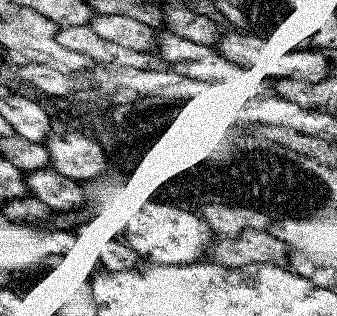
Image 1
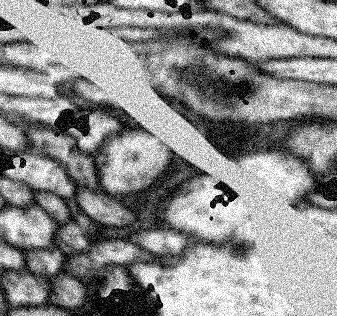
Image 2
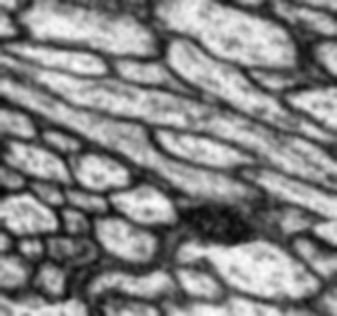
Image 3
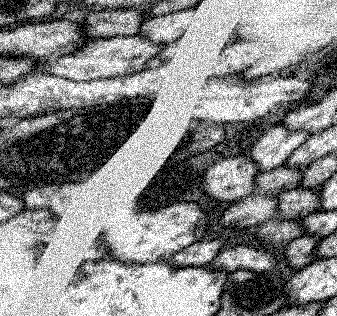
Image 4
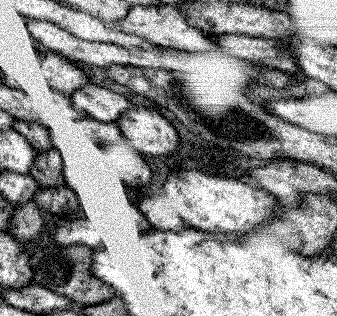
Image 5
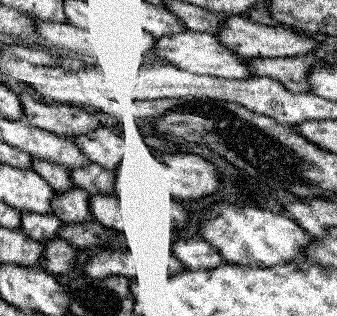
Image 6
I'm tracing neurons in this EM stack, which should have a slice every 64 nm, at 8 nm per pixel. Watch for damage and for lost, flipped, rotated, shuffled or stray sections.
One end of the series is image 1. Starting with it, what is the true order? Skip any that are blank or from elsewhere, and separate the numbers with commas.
1, 4, 6, 5, 2, 3

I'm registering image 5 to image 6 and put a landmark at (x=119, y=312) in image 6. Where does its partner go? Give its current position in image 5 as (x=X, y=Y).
(x=69, y=276)

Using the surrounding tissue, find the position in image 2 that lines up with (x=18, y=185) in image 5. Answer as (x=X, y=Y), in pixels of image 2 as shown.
(x=38, y=253)

